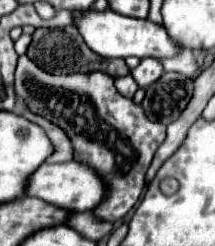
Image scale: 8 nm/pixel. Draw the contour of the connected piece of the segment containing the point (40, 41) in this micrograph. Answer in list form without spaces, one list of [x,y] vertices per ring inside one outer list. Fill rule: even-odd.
[[[68,25],[64,29],[36,29],[32,35],[32,41],[28,45],[28,53],[26,53],[32,61],[36,61],[36,65],[40,65],[40,69],[48,71],[48,73],[86,73],[86,71],[104,71],[110,73],[110,77],[124,77],[130,73],[128,65],[124,63],[124,59],[104,59],[96,53],[92,53],[80,33]]]

